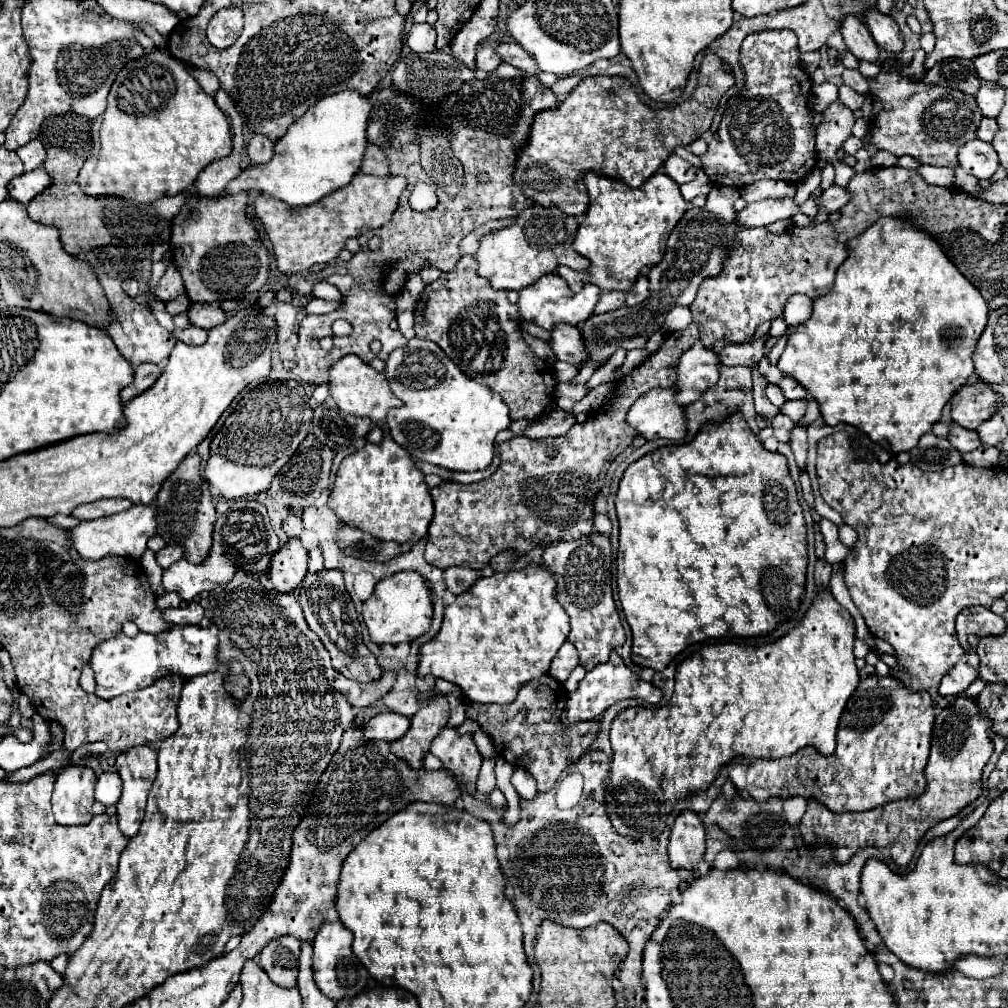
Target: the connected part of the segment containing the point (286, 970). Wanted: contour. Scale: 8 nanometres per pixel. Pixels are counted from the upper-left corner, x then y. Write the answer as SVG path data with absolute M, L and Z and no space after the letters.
M284 935L266 943L260 951L260 967L268 973L268 977L280 987L296 985L298 977L298 957L300 957L300 941L292 935Z

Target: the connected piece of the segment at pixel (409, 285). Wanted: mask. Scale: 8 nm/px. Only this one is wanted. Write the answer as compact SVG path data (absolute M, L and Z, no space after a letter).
M420 273L410 275L408 281L406 281L406 291L410 293L410 297L412 297L414 301L418 301L418 299L422 297L422 289L424 289L424 281L420 279Z

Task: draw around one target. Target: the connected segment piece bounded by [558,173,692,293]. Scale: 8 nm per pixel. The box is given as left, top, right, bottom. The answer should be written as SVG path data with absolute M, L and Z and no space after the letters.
M588 173L584 177L584 185L590 203L572 247L590 259L592 267L586 271L558 267L558 275L574 293L578 293L586 283L594 283L602 291L628 291L644 265L660 263L670 231L692 205L682 197L680 187L664 173L654 173L642 187L636 189L598 173Z

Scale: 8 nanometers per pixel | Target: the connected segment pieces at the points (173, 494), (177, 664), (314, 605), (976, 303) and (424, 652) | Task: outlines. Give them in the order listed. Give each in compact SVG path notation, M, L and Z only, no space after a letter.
M186 455L186 459L178 465L178 469L162 483L156 501L158 513L158 535L166 541L166 545L182 545L184 559L190 563L204 563L212 549L212 531L216 521L216 509L212 505L212 495L208 483L200 475L200 457Z
M172 625L170 629L154 635L154 633L138 633L136 637L126 637L120 633L108 641L102 641L92 657L92 669L98 683L98 697L114 699L128 691L140 691L150 687L164 675L180 675L184 679L202 675L218 667L218 659L214 659L214 651L218 647L218 629L210 625L208 629L198 625Z
M324 569L318 573L308 573L306 579L302 581L302 587L296 593L310 629L320 637L320 641L324 643L332 657L332 667L348 679L356 679L362 683L378 681L382 671L376 663L376 657L368 651L368 647L362 641L360 621L354 611L354 603L344 587L342 571Z
M882 217L876 223L872 223L862 235L848 241L848 257L846 257L846 263L842 263L842 267L836 273L836 283L834 283L832 291L826 293L824 297L814 299L814 309L812 309L810 319L796 325L794 329L790 329L788 345L776 363L780 371L784 371L786 375L794 377L800 385L804 385L808 389L808 393L820 403L820 411L822 411L822 417L826 423L856 425L872 441L880 443L890 453L910 451L918 443L918 439L924 433L928 433L932 429L932 425L940 419L942 409L948 403L948 399L974 373L972 347L980 339L980 335L986 327L986 321L988 321L988 305L986 305L984 297L980 295L980 291L956 269L956 265L950 261L946 251L940 247L938 239L934 239L934 235L930 231L924 231L922 227L918 227L914 223L916 223L916 219L910 219L910 217L908 219L906 217L896 217L896 219Z
M530 563L522 571L508 571L508 573L494 573L490 577L476 579L476 583L460 593L454 603L446 605L444 621L434 639L420 645L420 663L418 675L434 675L438 679L446 679L456 683L464 697L478 703L498 703L506 705L512 703L520 691L520 687L532 679L540 679L548 673L552 659L556 657L558 649L566 641L570 631L568 615L560 607L554 597L556 579L544 565Z

